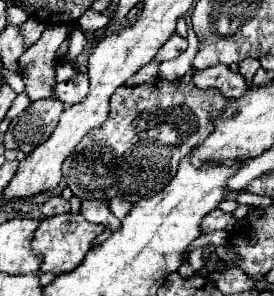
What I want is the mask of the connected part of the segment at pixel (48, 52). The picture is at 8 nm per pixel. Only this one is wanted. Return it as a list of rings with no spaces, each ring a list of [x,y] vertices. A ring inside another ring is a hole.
[[[50,24],[42,32],[40,40],[32,44],[20,56],[18,74],[24,80],[26,94],[32,102],[42,98],[54,98],[56,86],[56,52],[66,40],[68,28],[64,24]]]

